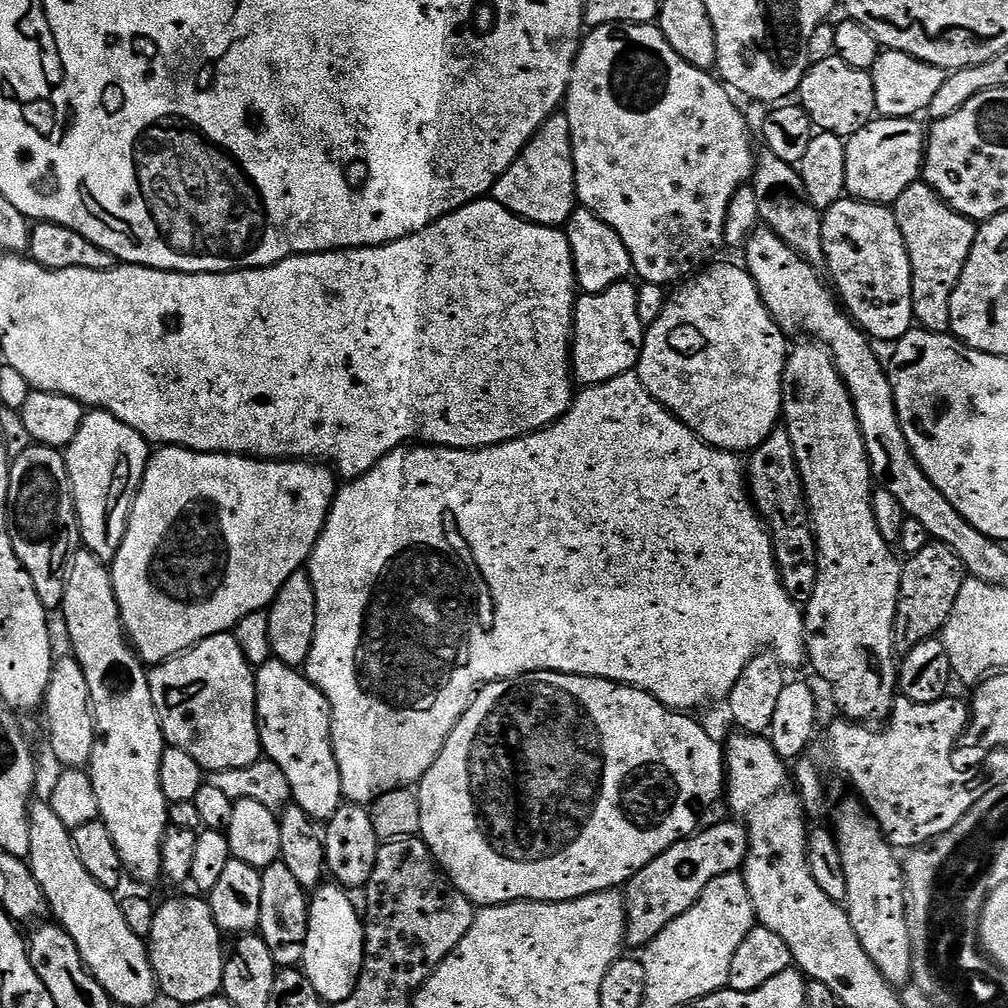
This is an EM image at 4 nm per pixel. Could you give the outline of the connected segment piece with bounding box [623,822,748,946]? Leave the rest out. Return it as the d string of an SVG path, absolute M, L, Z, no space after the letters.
M731 823L705 827L686 840L679 840L632 876L623 893L624 907L628 910L626 940L629 945L649 944L670 926L670 922L674 922L674 918L686 914L686 910L698 902L702 890L706 890L714 878L743 869L748 856L748 830L743 823Z

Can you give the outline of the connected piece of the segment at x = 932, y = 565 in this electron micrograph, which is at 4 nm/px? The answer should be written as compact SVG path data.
M929 542L922 550L918 550L918 554L909 556L903 561L900 569L900 597L896 607L896 625L892 631L892 647L897 653L907 654L914 650L914 646L918 646L918 642L926 642L943 633L944 624L950 618L950 610L954 610L958 590L962 590L965 579L963 562L958 558L958 554L954 554L954 550L950 550L950 546L945 544Z

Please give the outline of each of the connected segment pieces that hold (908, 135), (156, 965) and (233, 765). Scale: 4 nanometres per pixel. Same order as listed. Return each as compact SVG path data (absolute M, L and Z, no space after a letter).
M899 116L898 118L877 118L871 120L858 134L846 140L846 186L845 193L851 199L865 200L867 204L895 205L896 199L906 190L906 186L921 179L924 167L924 150L926 147L926 128L916 118Z
M196 894L191 895L176 896L157 907L154 927L146 941L157 989L163 995L165 992L174 1003L184 1006L221 995L226 959L226 944L224 948L220 941L220 927L214 922L214 914L207 899Z
M232 632L214 634L148 673L165 745L186 750L205 773L238 770L261 759L256 721L256 673Z

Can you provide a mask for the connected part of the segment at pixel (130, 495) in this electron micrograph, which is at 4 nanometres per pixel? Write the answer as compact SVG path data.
M92 410L66 449L72 497L76 503L76 521L80 524L83 547L99 560L110 562L126 538L128 515L148 465L150 445L144 437L114 414Z

